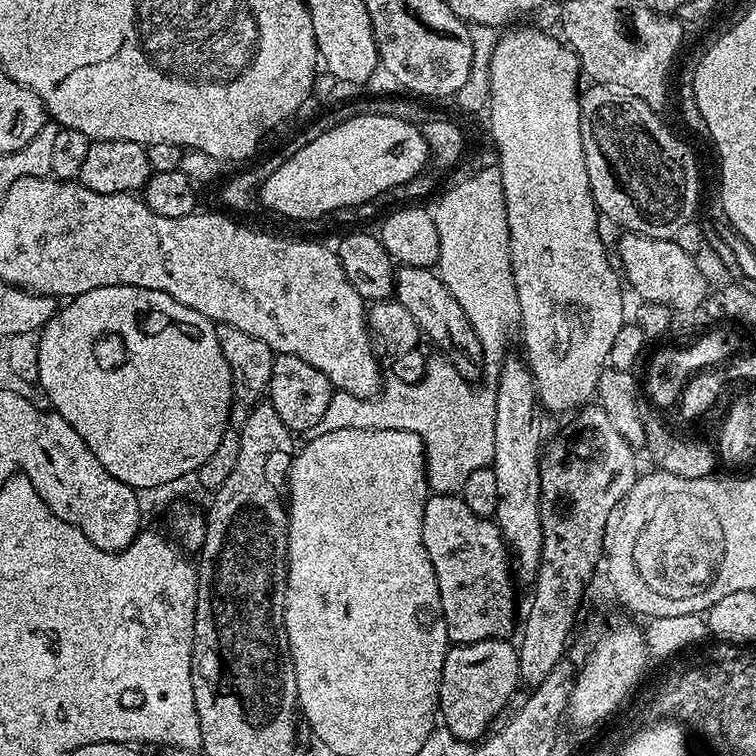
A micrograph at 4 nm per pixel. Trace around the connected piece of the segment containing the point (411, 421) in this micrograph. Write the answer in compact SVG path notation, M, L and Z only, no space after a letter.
M436 354L433 360L431 357L431 359L427 361L424 376L421 380L413 384L407 384L401 380L389 379L376 395L369 396L367 400L358 398L354 394L346 394L339 390L333 391L332 397L330 398L330 406L326 406L326 414L322 414L322 422L318 422L315 431L322 433L329 432L330 430L342 430L343 428L405 428L408 432L418 434L418 438L422 438L422 442L424 443L424 475L426 477L427 487L429 489L432 488L431 491L436 494L452 494L459 489L469 473L478 468L487 468L492 463L492 455L494 454L494 410L496 409L496 394L491 387L476 387L480 386L473 386L469 381L464 379L462 374L458 374L458 370L448 359L443 355Z

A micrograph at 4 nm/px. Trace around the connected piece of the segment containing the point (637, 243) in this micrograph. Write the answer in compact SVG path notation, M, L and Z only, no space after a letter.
M624 232L620 240L620 264L627 287L650 304L665 304L673 313L692 312L703 309L704 301L710 295L708 280L700 269L695 255L676 244L675 239L652 240L637 232Z

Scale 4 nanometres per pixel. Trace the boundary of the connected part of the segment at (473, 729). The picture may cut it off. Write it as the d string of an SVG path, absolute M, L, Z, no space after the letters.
M501 638L473 644L452 644L449 647L442 666L438 716L443 727L460 740L479 741L491 729L495 715L510 704L511 696L518 689L520 653L517 645L510 641Z

